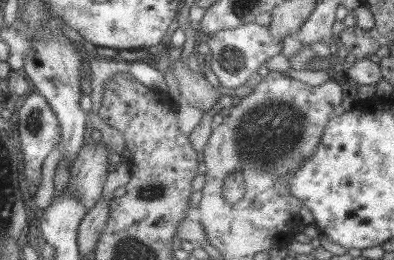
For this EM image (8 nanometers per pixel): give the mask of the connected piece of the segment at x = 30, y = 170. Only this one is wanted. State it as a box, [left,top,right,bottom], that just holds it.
[17,90,63,184]

